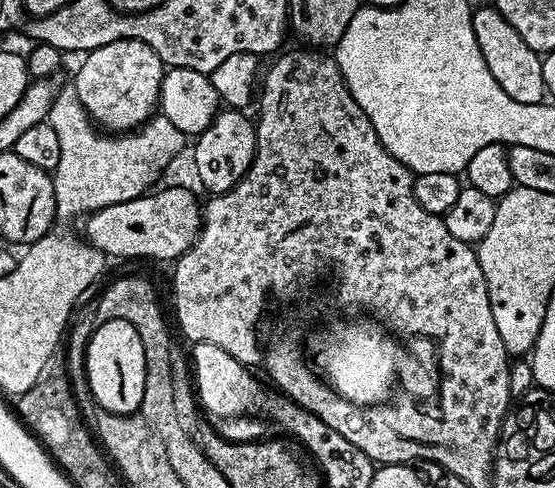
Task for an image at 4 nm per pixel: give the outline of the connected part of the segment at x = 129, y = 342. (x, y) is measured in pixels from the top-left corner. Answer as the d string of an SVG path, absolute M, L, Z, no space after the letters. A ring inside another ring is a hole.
M106 320L101 326L95 327L93 336L88 342L85 368L88 371L93 398L101 409L116 414L132 414L144 404L146 356L142 356L142 340L138 340L138 332L134 332L134 324L126 324L126 320Z

